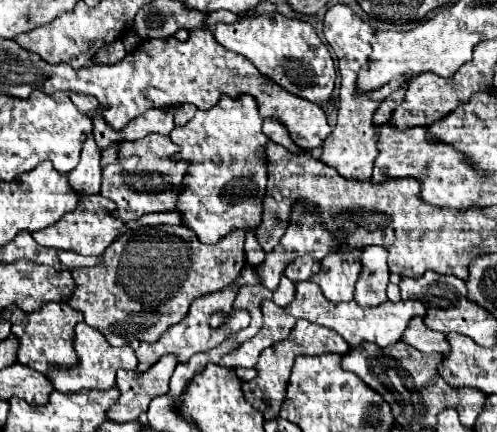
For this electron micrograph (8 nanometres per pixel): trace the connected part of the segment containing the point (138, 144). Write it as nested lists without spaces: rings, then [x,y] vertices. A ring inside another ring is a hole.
[[[149,134],[141,140],[125,140],[119,148],[119,160],[113,166],[103,168],[103,184],[101,194],[117,202],[117,218],[123,222],[139,220],[151,212],[171,212],[177,206],[177,198],[183,190],[183,178],[187,174],[187,162],[167,160],[167,144],[171,142],[169,136],[163,134]]]

